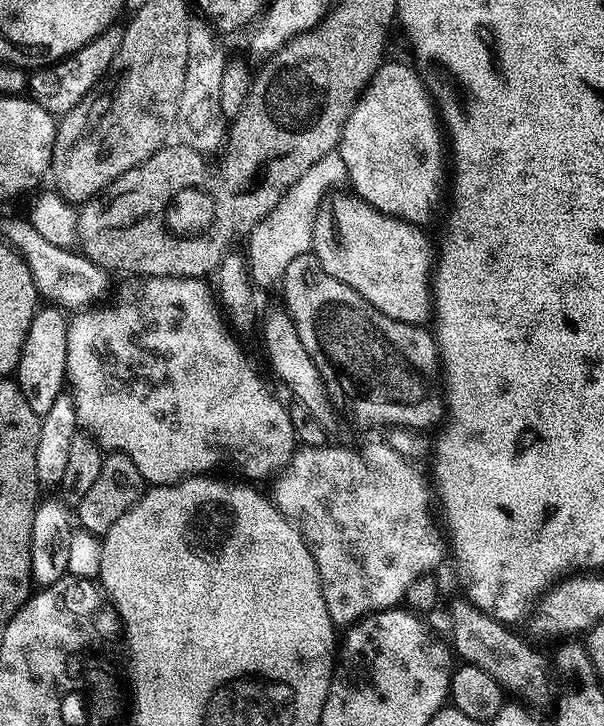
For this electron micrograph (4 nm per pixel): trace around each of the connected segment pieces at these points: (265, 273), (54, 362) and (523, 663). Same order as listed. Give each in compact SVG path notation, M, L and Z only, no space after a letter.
M335 151L326 154L326 158L318 158L318 162L314 162L314 166L310 166L310 170L306 170L306 174L298 178L298 182L294 182L294 186L286 189L274 208L255 224L251 232L247 233L246 263L253 285L266 286L274 283L276 279L279 281L284 275L286 266L290 266L294 258L307 256L313 251L312 222L316 218L316 207L319 206L320 199L322 204L328 188L334 184L343 185L347 179L346 166L342 162L339 151Z
M44 306L32 315L22 354L16 363L14 379L22 390L22 398L36 416L42 417L66 388L66 334L69 317L59 307Z
M459 598L459 599L460 600L456 600L452 604L452 644L453 645L451 644L451 647L454 649L454 652L455 652L454 647L456 647L457 654L461 656L459 659L463 661L463 663L476 665L476 668L478 670L486 670L486 674L490 674L490 678L494 678L494 682L498 682L500 684L500 687L504 689L505 693L512 695L513 692L513 694L516 695L513 697L515 697L517 701L523 702L525 705L534 706L532 704L544 704L547 702L548 699L549 699L548 700L549 703L549 701L551 701L554 696L554 680L553 677L552 680L550 677L548 677L548 668L550 664L549 657L547 660L547 658L544 657L543 654L540 653L538 649L531 648L531 646L526 644L520 637L515 636L515 634L512 632L507 632L507 630L509 629L505 627L505 625L501 623L501 621L497 619L497 617L487 616L485 612L475 608L471 603L471 601L466 598Z

